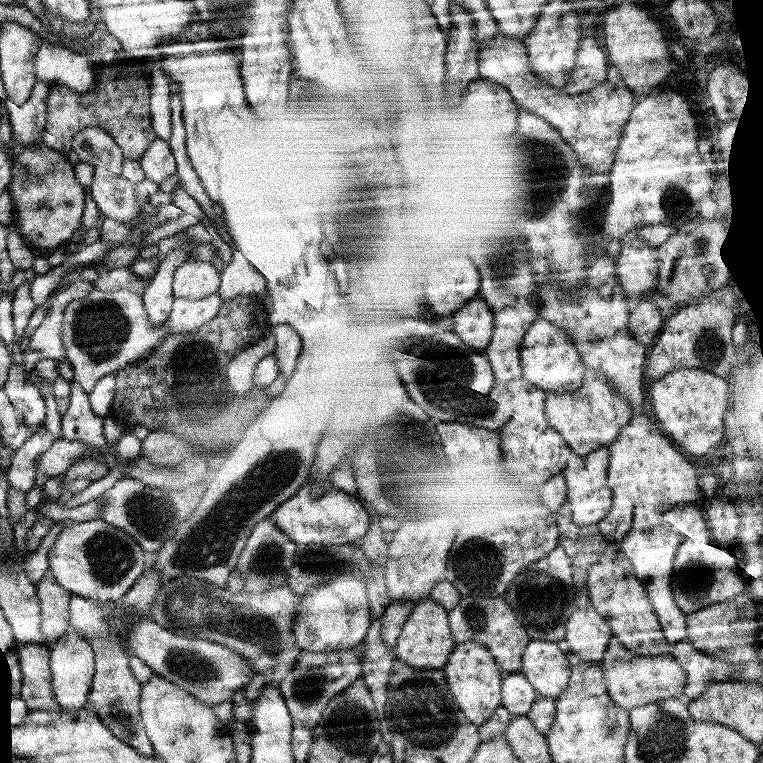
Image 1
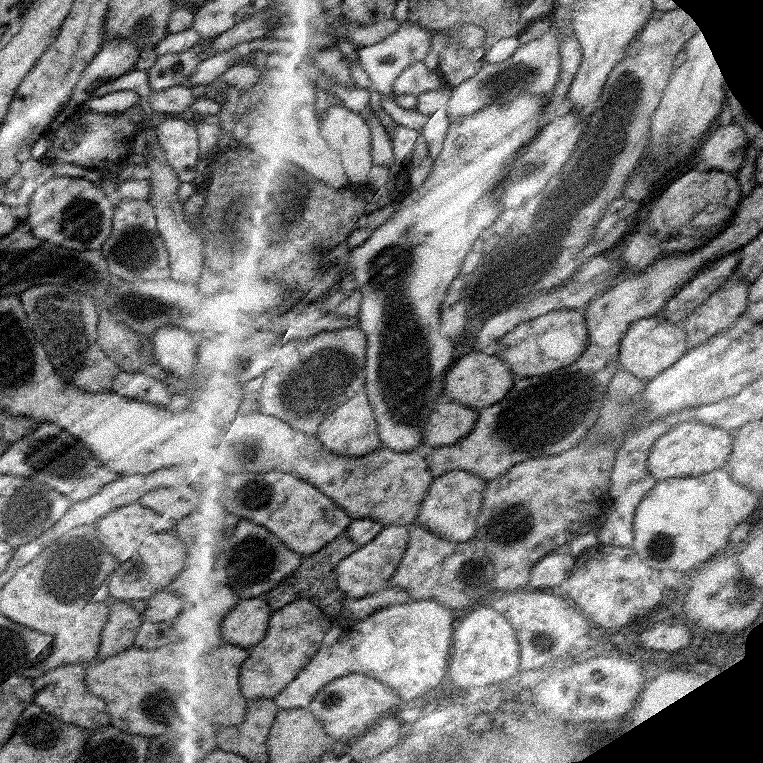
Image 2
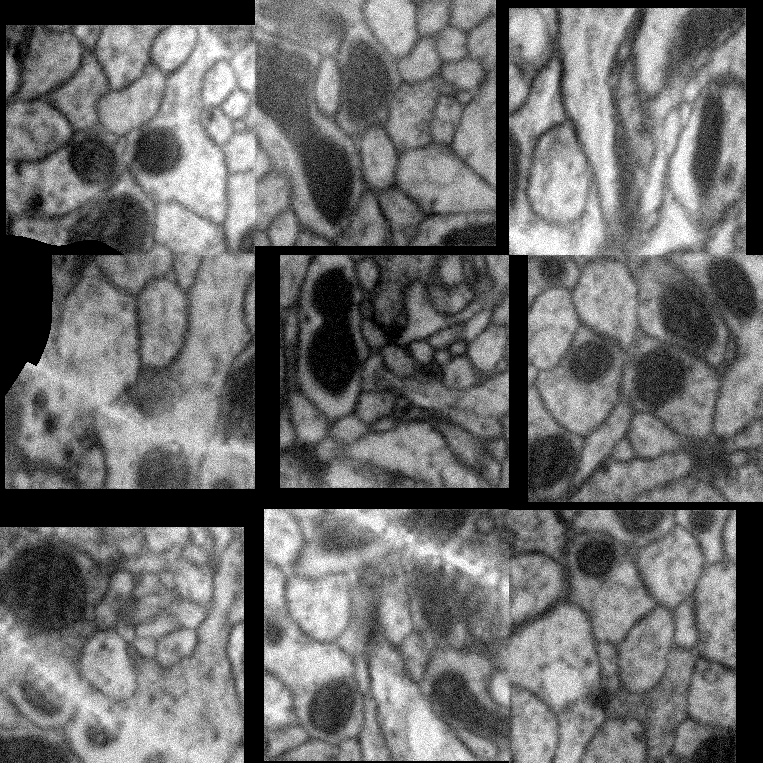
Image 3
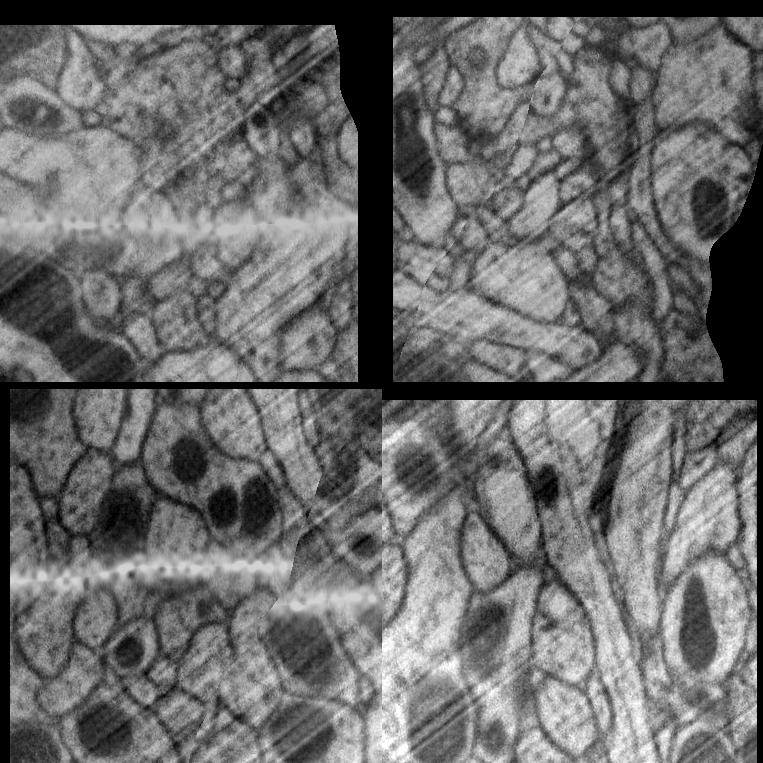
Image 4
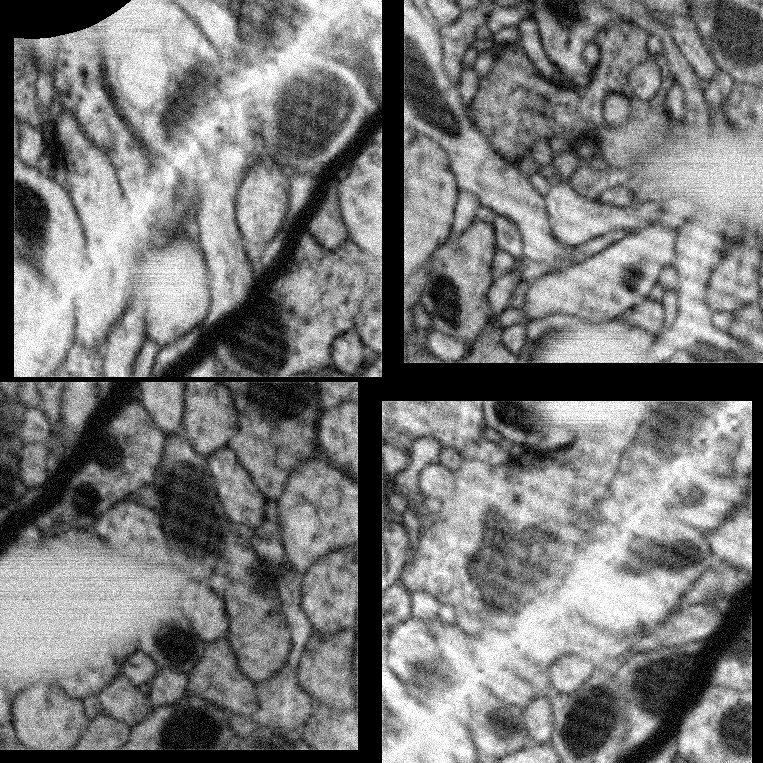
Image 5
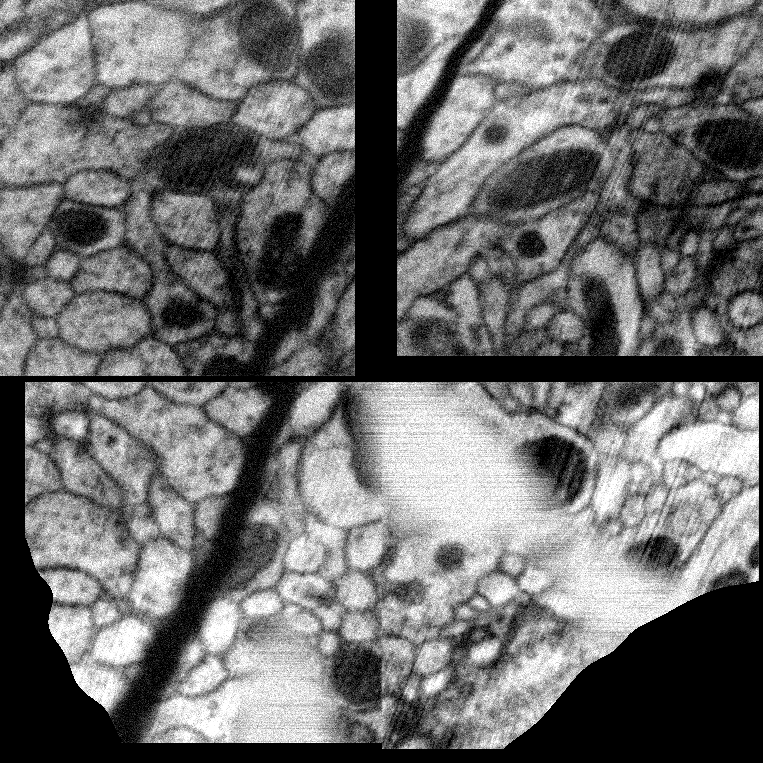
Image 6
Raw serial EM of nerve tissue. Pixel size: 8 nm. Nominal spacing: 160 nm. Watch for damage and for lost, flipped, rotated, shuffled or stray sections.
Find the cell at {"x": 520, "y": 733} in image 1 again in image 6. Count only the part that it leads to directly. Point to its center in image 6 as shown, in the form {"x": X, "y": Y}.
{"x": 44, "y": 297}

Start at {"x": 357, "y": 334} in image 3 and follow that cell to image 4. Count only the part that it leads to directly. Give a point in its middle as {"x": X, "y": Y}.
{"x": 414, "y": 176}

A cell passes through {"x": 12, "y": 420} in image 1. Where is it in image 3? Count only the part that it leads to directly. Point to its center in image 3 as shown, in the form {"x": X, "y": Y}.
{"x": 179, "y": 646}

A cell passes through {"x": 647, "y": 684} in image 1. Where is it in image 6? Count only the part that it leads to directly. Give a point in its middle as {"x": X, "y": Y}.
{"x": 17, "y": 215}

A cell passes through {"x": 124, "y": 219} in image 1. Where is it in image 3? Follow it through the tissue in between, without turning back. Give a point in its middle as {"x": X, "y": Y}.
{"x": 371, "y": 407}

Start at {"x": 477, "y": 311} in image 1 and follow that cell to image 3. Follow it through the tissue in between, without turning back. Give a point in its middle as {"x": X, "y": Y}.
{"x": 275, "y": 539}

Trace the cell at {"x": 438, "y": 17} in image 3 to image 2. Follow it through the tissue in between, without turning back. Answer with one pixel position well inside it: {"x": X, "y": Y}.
{"x": 47, "y": 89}

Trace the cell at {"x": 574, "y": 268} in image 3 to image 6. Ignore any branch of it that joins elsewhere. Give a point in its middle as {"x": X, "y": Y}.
{"x": 118, "y": 269}

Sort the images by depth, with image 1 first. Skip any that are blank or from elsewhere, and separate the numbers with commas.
1, 2, 3, 4, 5, 6

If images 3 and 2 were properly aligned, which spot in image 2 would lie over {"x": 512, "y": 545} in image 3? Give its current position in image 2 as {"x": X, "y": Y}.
{"x": 526, "y": 647}

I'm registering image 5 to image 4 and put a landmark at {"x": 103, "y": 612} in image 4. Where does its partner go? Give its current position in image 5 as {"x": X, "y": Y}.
{"x": 189, "y": 607}

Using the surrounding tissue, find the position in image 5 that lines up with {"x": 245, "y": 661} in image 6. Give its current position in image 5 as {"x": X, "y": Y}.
{"x": 496, "y": 759}

